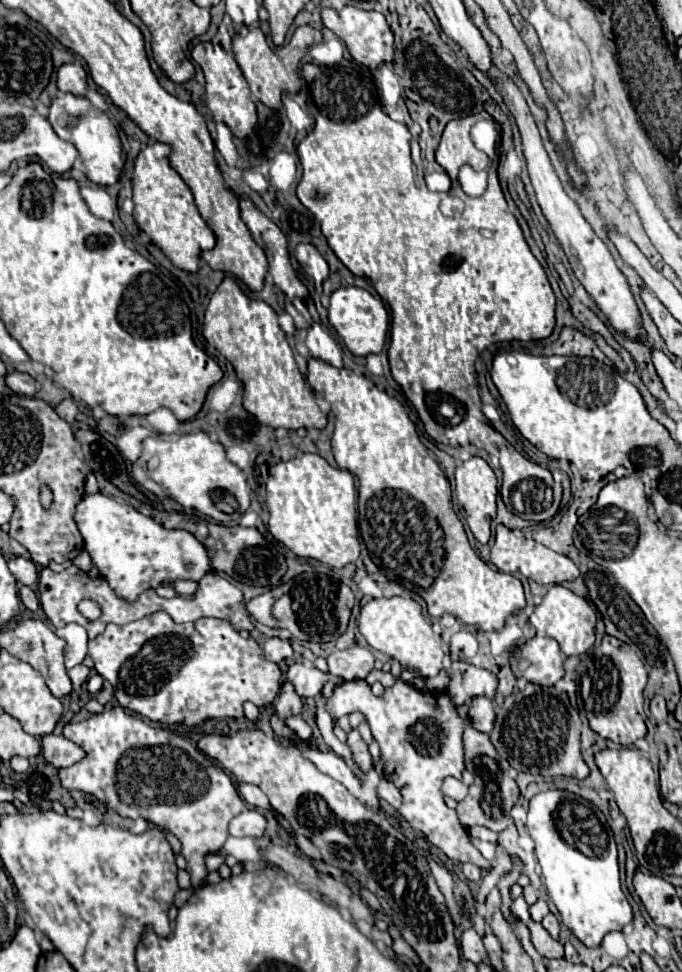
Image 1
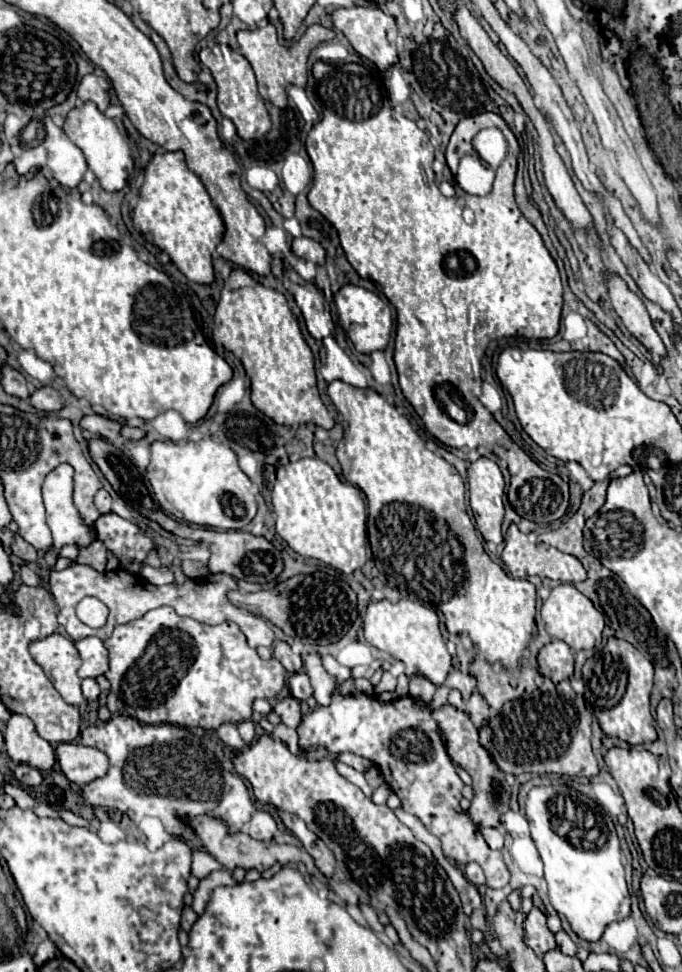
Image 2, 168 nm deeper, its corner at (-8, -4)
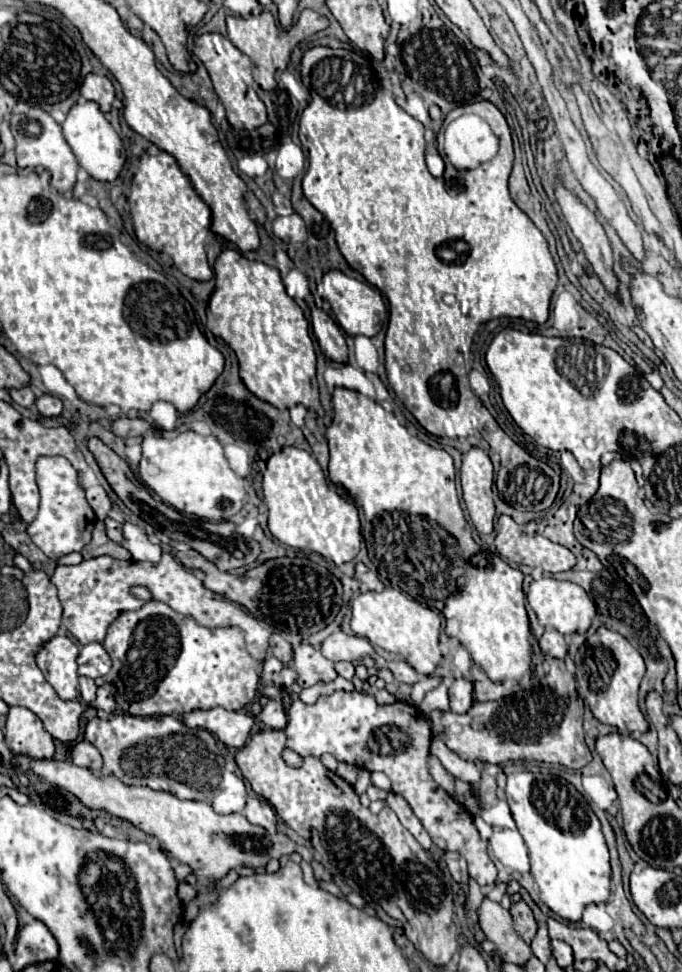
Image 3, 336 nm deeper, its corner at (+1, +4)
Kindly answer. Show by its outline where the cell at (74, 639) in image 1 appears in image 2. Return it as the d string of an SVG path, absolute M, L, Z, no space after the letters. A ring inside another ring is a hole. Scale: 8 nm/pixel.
M84 638L76 642L76 648L82 656L82 666L78 670L80 678L98 678L108 670L108 650L100 638Z

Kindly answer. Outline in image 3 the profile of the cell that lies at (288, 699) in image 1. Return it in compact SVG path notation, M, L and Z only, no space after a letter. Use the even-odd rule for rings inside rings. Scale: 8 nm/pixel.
M269 700L269 702L263 706L259 718L261 718L261 722L267 724L269 728L277 728L277 730L285 728L285 724L287 724L287 716L285 716L285 710L283 710L283 706L281 706L279 700Z

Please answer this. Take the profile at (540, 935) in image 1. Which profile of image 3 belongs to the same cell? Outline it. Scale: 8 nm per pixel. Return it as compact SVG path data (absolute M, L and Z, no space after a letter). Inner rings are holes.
M521 900L521 902L517 902L517 904L511 906L511 916L513 916L513 922L515 922L515 932L527 944L531 944L531 940L537 934L537 928L539 928L537 920L535 920L535 916L531 912L531 908Z

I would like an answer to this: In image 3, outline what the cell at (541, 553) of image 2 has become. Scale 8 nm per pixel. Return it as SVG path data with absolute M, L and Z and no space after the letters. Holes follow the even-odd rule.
M499 516L499 532L495 536L499 556L509 562L543 568L545 572L565 572L575 566L575 556L561 544L555 544L539 534L525 532L509 516Z

